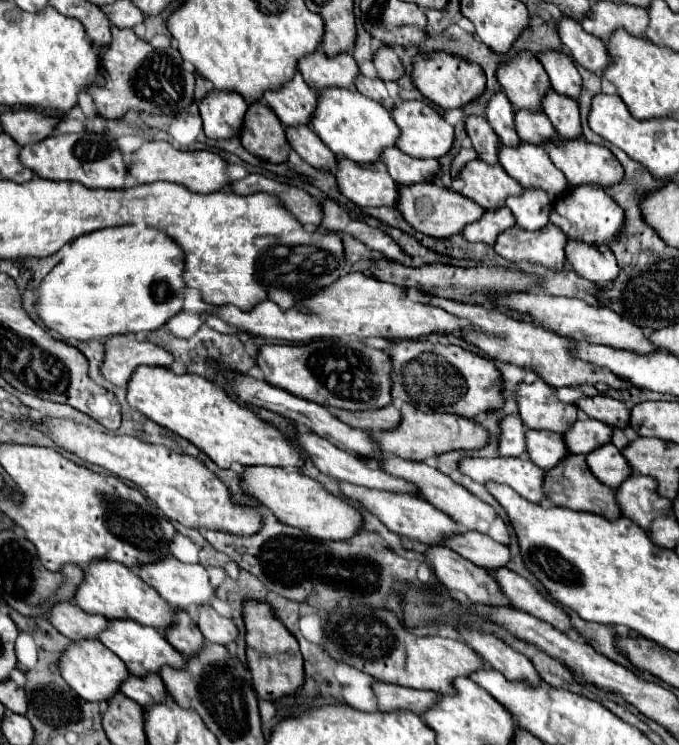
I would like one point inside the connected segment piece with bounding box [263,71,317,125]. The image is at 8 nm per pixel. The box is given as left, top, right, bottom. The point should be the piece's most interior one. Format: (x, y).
(293, 104)

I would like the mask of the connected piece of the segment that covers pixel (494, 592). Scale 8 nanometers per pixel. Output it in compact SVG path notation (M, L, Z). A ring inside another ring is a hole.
M429 547L425 557L449 591L461 591L469 601L477 601L479 605L511 605L487 569L473 565L453 549Z

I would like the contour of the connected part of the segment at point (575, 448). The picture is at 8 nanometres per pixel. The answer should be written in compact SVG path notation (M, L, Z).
M581 417L565 435L565 443L571 453L591 453L601 445L611 443L613 437L613 427L605 425L597 419Z

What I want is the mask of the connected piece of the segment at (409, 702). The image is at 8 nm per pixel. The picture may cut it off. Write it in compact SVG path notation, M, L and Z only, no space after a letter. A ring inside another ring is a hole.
M375 681L371 687L373 687L373 693L377 697L377 709L379 711L409 709L409 711L421 715L439 699L439 695L435 695L433 691L397 687L397 685L381 683L381 681Z

